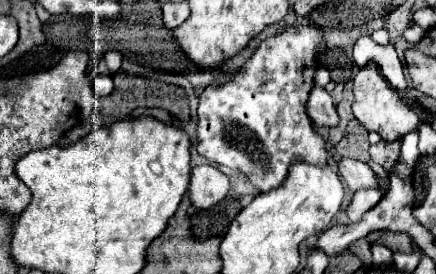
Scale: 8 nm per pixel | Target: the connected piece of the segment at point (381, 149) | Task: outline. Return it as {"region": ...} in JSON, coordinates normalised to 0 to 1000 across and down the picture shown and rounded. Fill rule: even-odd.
{"region":[[[872,511],[867,526],[849,533],[849,577],[858,591],[867,591],[876,613],[885,613],[890,628],[904,613],[913,569],[917,569],[917,518],[881,518],[881,511]]]}

